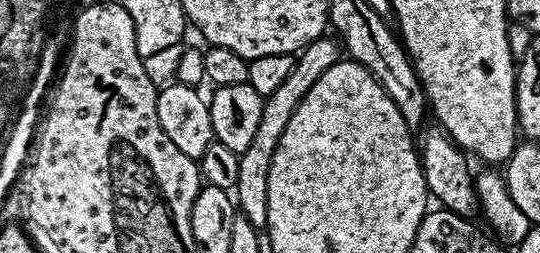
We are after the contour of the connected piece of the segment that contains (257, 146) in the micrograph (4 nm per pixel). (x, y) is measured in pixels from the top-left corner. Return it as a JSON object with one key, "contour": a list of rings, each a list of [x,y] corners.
{"contour":[[[332,34],[319,36],[317,40],[300,49],[298,55],[293,59],[290,74],[286,74],[286,79],[282,81],[282,86],[278,86],[278,90],[274,90],[274,94],[264,97],[262,118],[258,122],[258,131],[254,133],[254,139],[250,141],[250,146],[246,146],[246,150],[239,153],[238,180],[234,189],[234,200],[238,205],[239,211],[258,230],[267,229],[268,226],[270,162],[274,162],[274,150],[278,150],[278,142],[282,138],[282,130],[286,130],[286,126],[290,123],[290,118],[293,116],[298,102],[302,102],[302,98],[306,98],[306,94],[310,91],[310,86],[314,86],[314,82],[318,82],[318,78],[322,78],[322,74],[326,74],[326,70],[330,70],[330,66],[334,66],[341,58],[342,45],[339,39]]]}

